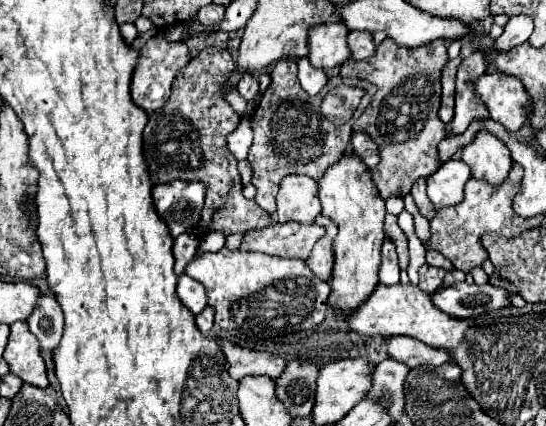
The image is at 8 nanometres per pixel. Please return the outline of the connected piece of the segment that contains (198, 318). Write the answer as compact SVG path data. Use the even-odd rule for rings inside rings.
M207 305L201 313L195 315L195 323L197 323L197 327L199 327L203 333L209 333L209 329L213 327L213 313L215 313L215 309Z

